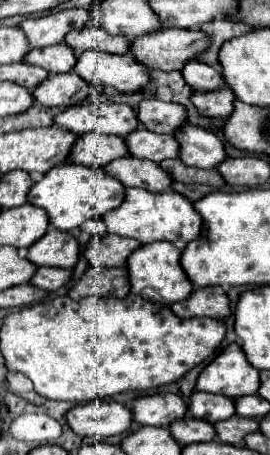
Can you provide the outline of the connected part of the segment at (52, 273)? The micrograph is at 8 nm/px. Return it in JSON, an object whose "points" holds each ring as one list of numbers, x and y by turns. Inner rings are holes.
{"points":[[37,267,35,275,31,277,31,285,39,287,43,291,55,291,61,285,65,285,71,277,69,269,57,269,57,267]]}

